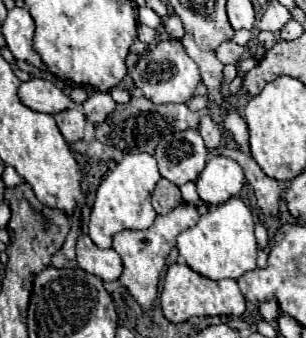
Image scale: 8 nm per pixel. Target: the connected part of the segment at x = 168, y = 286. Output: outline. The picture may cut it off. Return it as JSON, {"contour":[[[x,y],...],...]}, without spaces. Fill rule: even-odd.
{"contour":[[[175,262],[167,268],[161,290],[161,310],[169,322],[187,322],[191,316],[241,316],[245,312],[245,298],[235,280],[213,282],[193,272],[185,262]]]}

